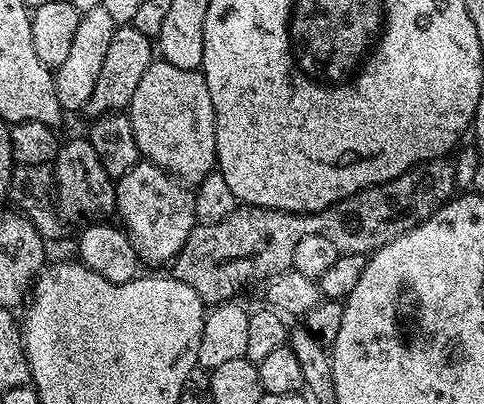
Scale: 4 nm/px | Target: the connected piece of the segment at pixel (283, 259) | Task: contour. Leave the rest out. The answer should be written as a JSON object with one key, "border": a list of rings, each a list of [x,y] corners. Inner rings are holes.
{"border":[[[436,159],[416,165],[414,169],[406,169],[401,175],[385,183],[365,187],[316,213],[290,213],[260,205],[240,204],[229,215],[225,215],[221,223],[196,224],[195,230],[191,232],[189,239],[185,239],[185,245],[181,247],[175,260],[170,262],[169,273],[181,283],[189,283],[189,287],[193,287],[193,291],[197,291],[197,295],[205,303],[223,303],[228,299],[238,298],[235,296],[242,285],[247,285],[250,281],[266,282],[267,278],[291,268],[297,243],[301,243],[301,239],[306,239],[308,235],[321,235],[329,239],[329,243],[333,243],[333,247],[337,247],[341,255],[370,255],[385,243],[397,239],[397,235],[405,235],[405,231],[429,220],[445,202],[456,196],[456,193],[454,164],[447,159]]]}

